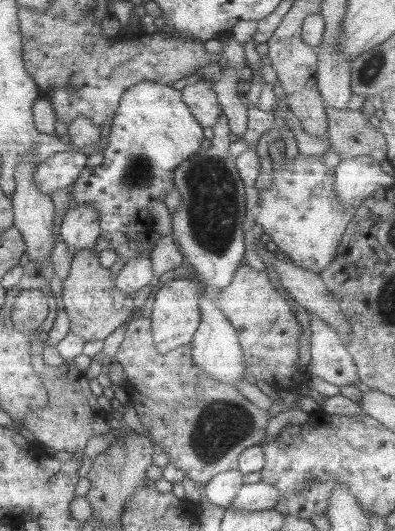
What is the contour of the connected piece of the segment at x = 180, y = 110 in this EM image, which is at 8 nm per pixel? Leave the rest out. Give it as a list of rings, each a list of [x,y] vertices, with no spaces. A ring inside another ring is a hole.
[[[141,81],[127,87],[119,98],[115,108],[113,119],[110,123],[110,131],[106,137],[106,147],[102,149],[103,159],[100,165],[83,168],[75,178],[74,187],[69,193],[67,205],[63,213],[71,206],[89,204],[99,214],[99,233],[107,238],[110,249],[114,250],[116,259],[127,262],[135,256],[148,256],[149,249],[141,247],[143,236],[154,235],[153,219],[149,214],[150,201],[158,199],[163,202],[163,196],[167,190],[175,187],[173,183],[173,168],[179,166],[185,158],[199,152],[201,141],[205,140],[202,127],[193,118],[189,109],[181,100],[181,94],[167,84]]]

